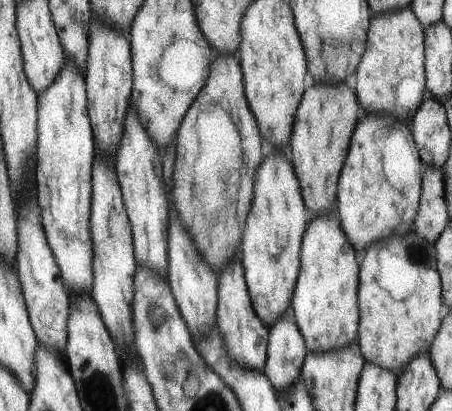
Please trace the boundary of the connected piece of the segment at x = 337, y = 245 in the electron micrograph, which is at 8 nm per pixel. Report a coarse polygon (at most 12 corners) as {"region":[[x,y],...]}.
{"region":[[312,215],[289,305],[308,352],[357,338],[359,253]]}

